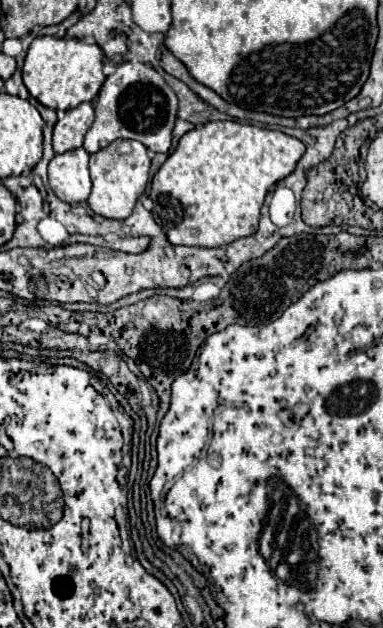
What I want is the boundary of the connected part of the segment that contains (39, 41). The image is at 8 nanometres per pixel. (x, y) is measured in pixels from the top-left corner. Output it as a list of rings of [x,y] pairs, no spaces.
[[[40,36],[34,38],[24,60],[24,86],[40,104],[52,110],[72,110],[98,96],[106,78],[102,74],[102,64],[104,52],[98,44],[86,44],[84,40],[74,38]]]

